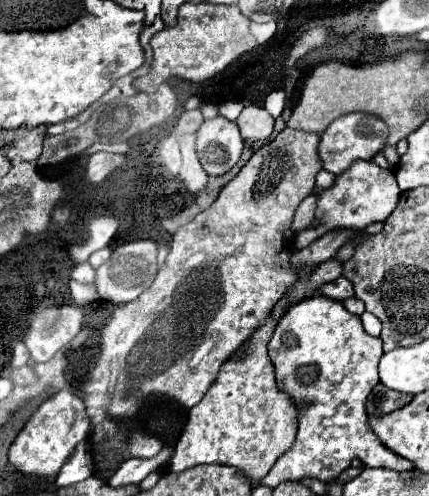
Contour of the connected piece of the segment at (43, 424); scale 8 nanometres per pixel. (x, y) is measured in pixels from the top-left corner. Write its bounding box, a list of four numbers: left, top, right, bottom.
[9,389,91,479]

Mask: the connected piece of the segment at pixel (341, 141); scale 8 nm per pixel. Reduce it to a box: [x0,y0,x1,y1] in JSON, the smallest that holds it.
[319,111,389,175]

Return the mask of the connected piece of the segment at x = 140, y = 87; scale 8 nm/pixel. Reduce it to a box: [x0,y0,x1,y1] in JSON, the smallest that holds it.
[133,3,257,93]

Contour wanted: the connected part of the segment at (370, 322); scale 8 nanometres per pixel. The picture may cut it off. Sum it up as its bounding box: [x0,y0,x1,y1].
[361,313,381,335]

